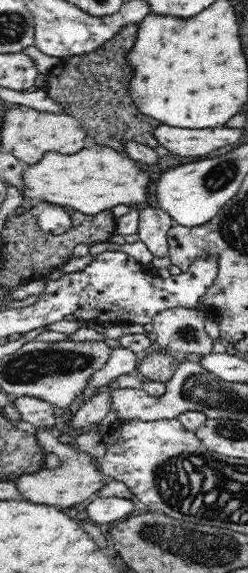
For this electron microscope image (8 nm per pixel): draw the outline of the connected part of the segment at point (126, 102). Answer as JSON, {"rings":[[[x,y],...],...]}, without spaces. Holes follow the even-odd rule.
{"rings":[[[135,23],[123,27],[113,39],[95,51],[79,55],[69,61],[63,60],[48,71],[45,78],[45,90],[49,96],[61,104],[69,115],[75,116],[81,122],[81,126],[85,128],[87,135],[95,139],[97,146],[106,145],[119,152],[124,152],[119,137],[133,139],[150,148],[159,146],[149,129],[149,125],[155,127],[155,125],[159,125],[159,122],[149,116],[143,117],[128,92],[128,79],[131,73],[125,63],[125,53],[131,51],[131,47],[137,39],[137,30],[138,26]],[[137,117],[141,117],[141,119],[137,119]],[[125,119],[133,125],[131,133],[125,133],[125,129],[127,129]]]}

